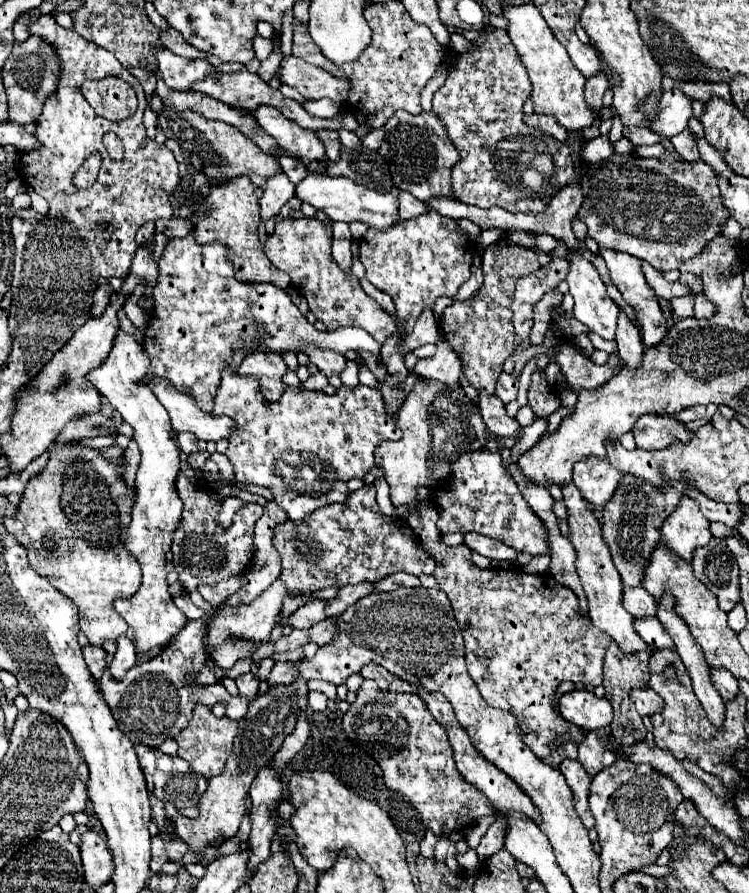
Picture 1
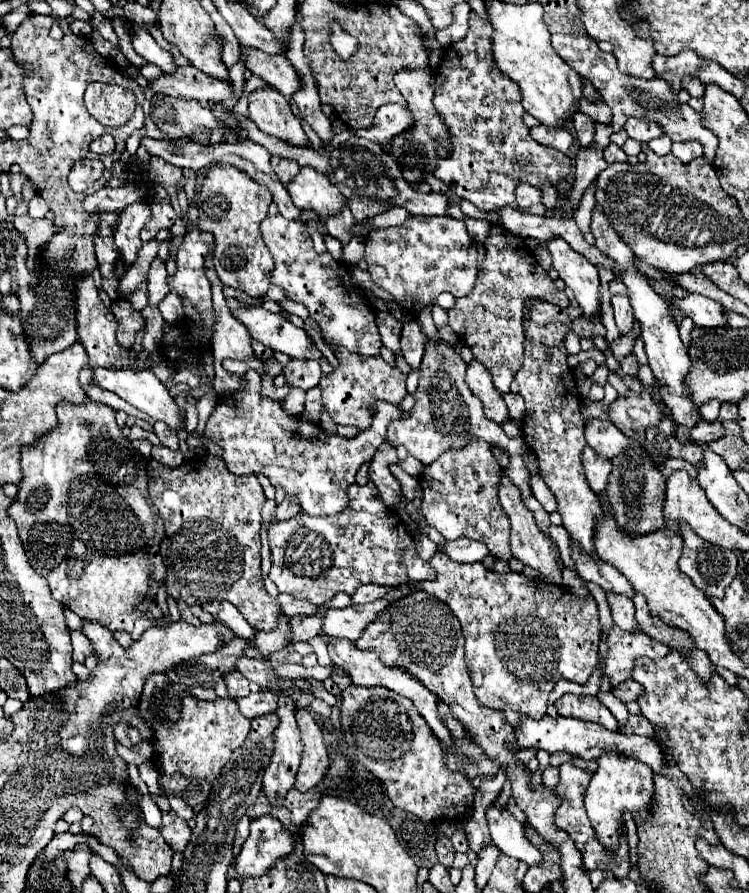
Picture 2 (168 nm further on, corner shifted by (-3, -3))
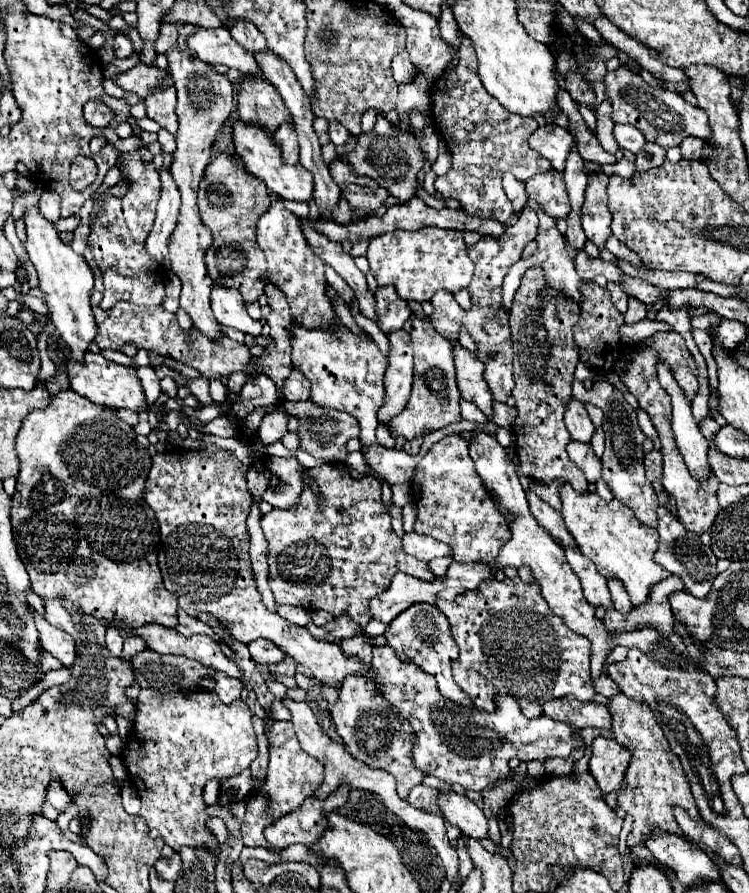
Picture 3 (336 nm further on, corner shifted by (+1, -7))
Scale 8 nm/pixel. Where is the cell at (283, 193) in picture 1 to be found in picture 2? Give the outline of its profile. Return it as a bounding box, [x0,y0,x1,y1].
[272,156,300,186]

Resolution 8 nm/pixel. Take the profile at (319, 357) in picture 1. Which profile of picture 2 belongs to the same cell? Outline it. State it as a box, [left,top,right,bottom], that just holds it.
[226,298,322,360]

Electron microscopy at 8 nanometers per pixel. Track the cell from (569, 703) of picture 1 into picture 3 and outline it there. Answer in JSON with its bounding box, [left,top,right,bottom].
[544,698,612,728]

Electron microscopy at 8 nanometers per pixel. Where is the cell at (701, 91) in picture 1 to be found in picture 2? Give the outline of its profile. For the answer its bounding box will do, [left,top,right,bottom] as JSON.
[684,78,704,98]

